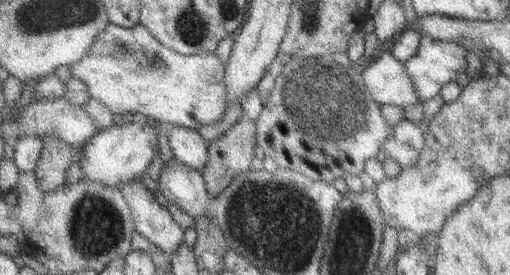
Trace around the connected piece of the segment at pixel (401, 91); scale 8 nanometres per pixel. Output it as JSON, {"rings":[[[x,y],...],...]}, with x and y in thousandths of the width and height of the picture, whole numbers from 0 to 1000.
{"rings":[[[751,175],[735,222],[704,233],[710,295],[735,371],[763,385],[810,385],[824,375],[824,349],[808,309],[794,236]]]}

